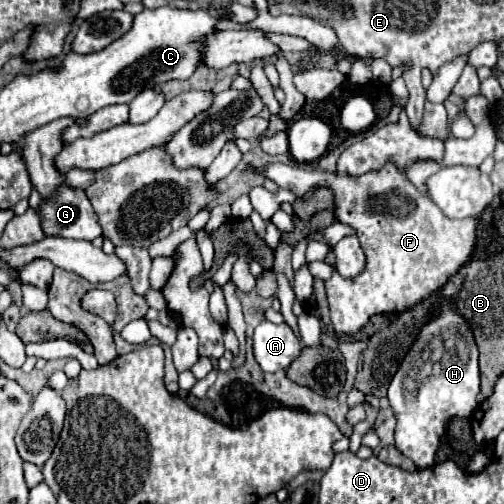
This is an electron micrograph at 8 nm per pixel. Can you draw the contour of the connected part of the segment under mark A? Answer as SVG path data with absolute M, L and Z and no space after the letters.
M262 321L254 329L254 357L264 373L276 373L290 367L290 363L300 355L302 347L292 329L282 323L274 325Z

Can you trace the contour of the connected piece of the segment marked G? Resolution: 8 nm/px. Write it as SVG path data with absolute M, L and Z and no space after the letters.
M62 183L52 197L40 201L38 215L46 237L68 237L94 241L102 235L98 217L82 189L68 189Z

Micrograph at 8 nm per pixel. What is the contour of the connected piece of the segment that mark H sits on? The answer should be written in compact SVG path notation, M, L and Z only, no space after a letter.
M454 275L444 293L436 301L434 319L422 327L412 349L400 363L388 387L388 401L396 417L396 449L412 459L418 469L428 469L436 461L440 437L452 417L470 417L478 407L476 395L480 393L478 373L478 347L466 321L456 313L450 297L462 287L462 275Z

